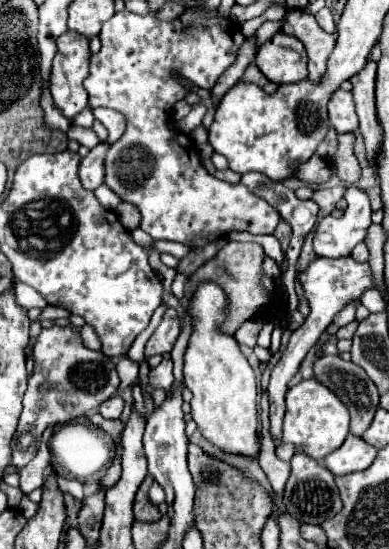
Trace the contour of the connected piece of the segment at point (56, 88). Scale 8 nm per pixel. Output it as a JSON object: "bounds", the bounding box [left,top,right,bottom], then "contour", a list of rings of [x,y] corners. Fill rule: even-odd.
{"bounds":[50,30,90,120],"contour":[[[66,30],[64,34],[60,34],[56,38],[56,46],[58,46],[58,52],[56,52],[54,64],[52,64],[50,90],[52,90],[54,104],[64,112],[64,116],[68,116],[72,120],[82,108],[88,106],[88,94],[86,94],[82,82],[88,76],[88,66],[90,66],[90,40],[74,30]]]}

